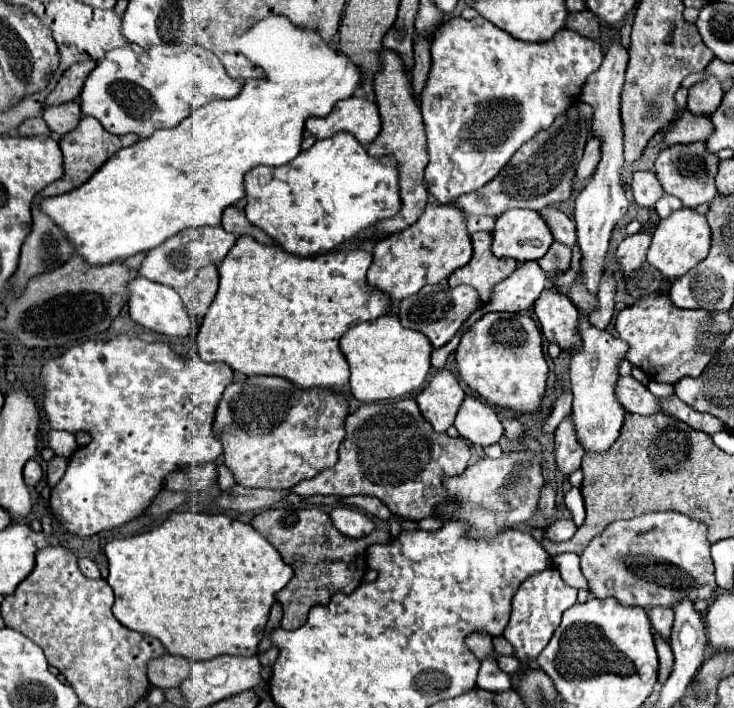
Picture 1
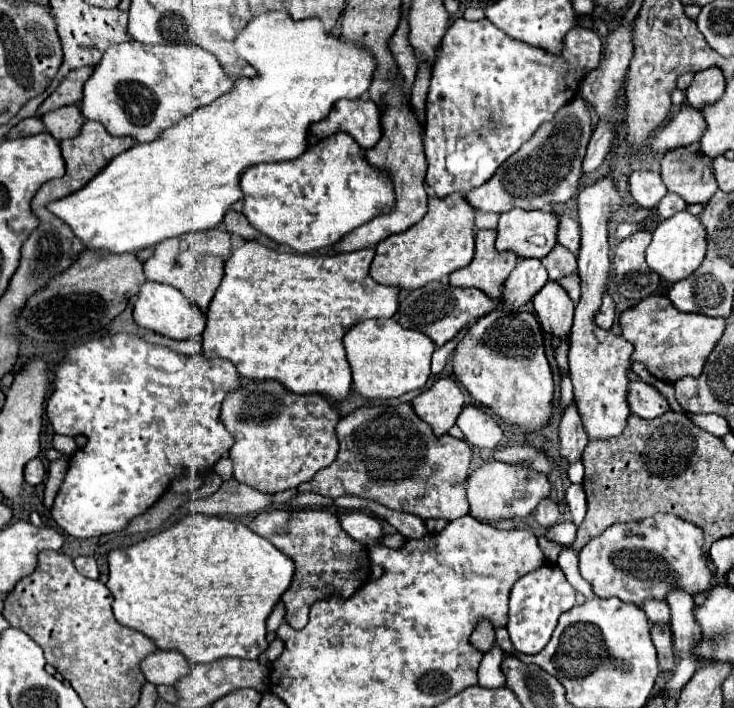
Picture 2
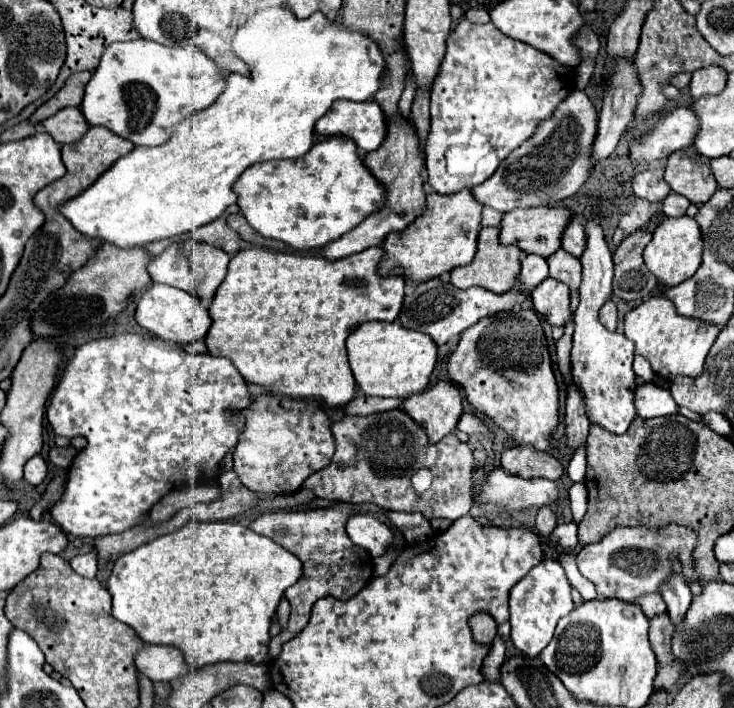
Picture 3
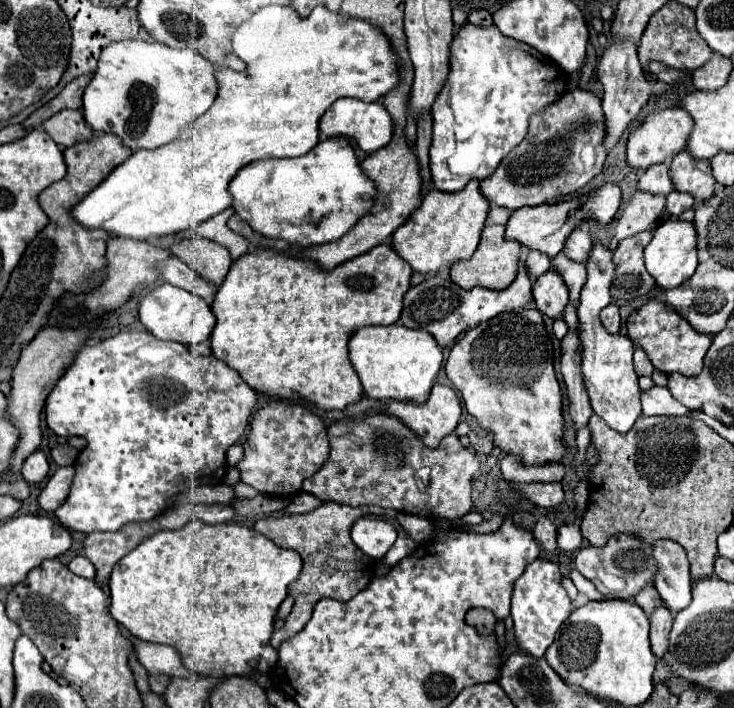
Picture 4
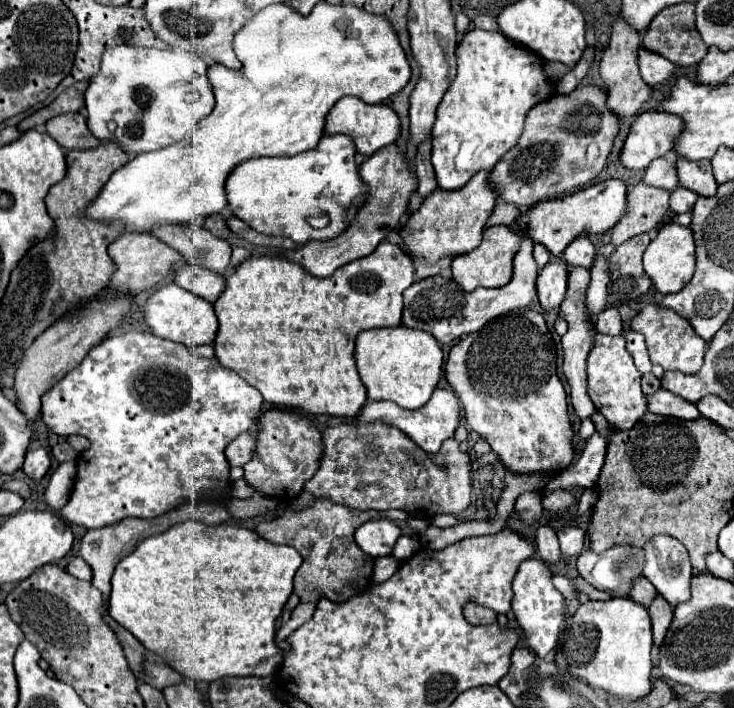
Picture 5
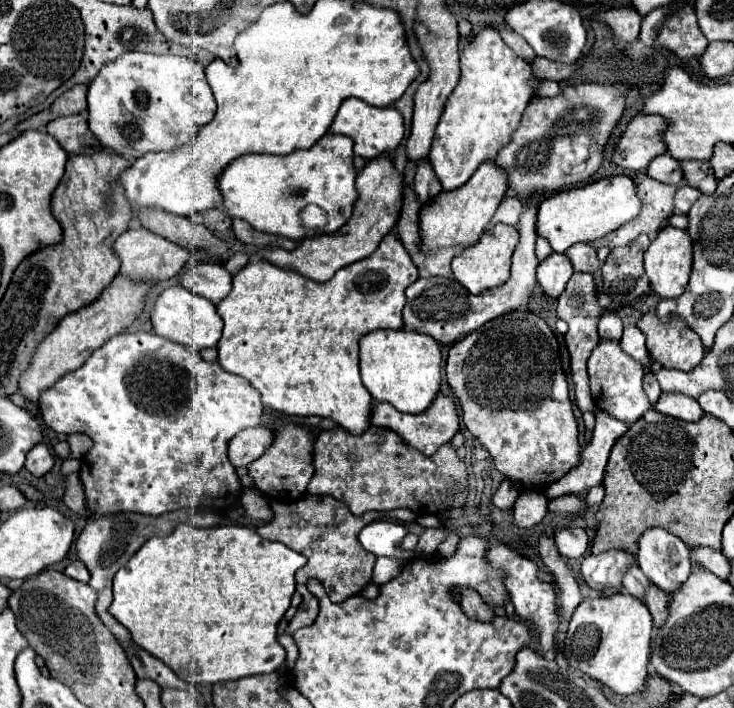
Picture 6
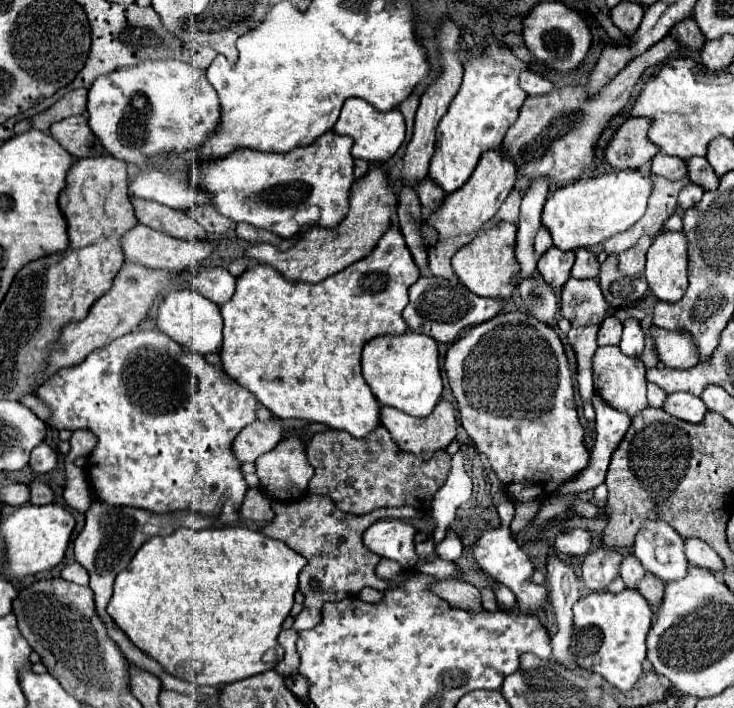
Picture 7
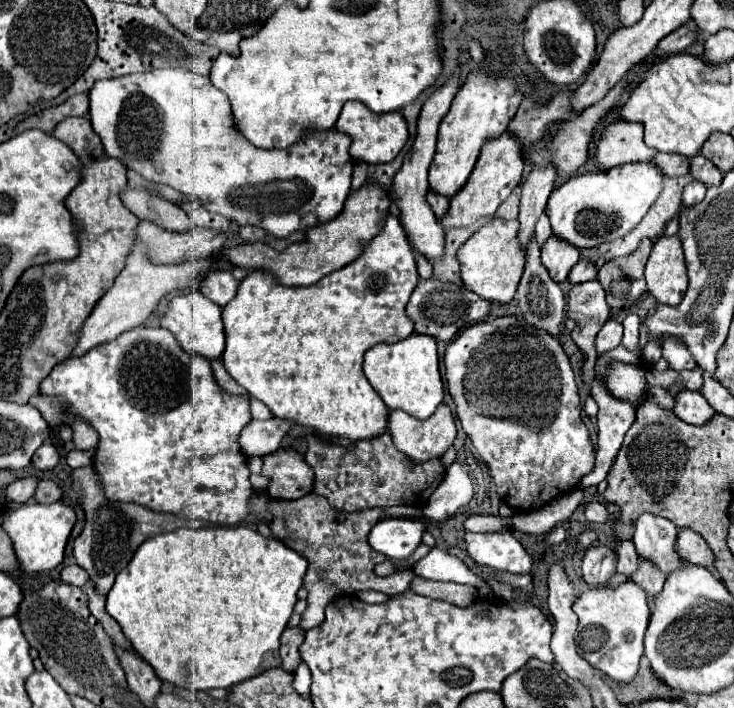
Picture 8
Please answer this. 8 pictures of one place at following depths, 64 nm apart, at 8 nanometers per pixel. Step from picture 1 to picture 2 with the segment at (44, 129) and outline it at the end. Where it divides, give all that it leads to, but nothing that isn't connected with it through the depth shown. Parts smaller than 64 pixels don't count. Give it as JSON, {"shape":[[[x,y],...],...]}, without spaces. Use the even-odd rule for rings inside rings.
{"shape":[[[32,116],[32,118],[26,118],[22,122],[18,122],[10,132],[8,132],[8,138],[22,138],[22,136],[32,136],[32,134],[40,134],[44,132],[46,126],[42,124],[40,118]]]}

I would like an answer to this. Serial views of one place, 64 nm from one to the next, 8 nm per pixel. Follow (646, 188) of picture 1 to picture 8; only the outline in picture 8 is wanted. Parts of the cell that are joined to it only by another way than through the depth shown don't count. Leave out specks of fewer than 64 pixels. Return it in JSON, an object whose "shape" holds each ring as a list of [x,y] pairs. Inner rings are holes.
{"shape":[[[658,152],[654,156],[654,164],[660,168],[660,172],[664,176],[684,176],[690,170],[690,160],[678,156],[678,154],[662,154],[662,152]]]}

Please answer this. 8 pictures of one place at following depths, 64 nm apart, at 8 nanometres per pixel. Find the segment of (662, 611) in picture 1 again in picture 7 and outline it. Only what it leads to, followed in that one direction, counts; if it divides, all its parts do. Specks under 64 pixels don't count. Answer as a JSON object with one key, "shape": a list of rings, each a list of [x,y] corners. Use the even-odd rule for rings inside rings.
{"shape":[[[628,552],[626,556],[624,556],[624,562],[622,562],[622,566],[620,566],[620,576],[622,576],[622,580],[624,580],[624,584],[626,584],[626,588],[638,588],[638,582],[644,578],[644,570],[642,570],[642,564],[638,562],[638,558],[634,558],[634,554],[632,552]]]}

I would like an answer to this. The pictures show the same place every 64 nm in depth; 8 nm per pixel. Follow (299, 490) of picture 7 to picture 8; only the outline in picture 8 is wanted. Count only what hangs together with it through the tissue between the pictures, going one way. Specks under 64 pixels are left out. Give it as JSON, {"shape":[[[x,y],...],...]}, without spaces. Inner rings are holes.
{"shape":[[[278,450],[262,456],[262,472],[268,478],[266,492],[276,500],[298,500],[312,492],[314,470],[296,450]]]}

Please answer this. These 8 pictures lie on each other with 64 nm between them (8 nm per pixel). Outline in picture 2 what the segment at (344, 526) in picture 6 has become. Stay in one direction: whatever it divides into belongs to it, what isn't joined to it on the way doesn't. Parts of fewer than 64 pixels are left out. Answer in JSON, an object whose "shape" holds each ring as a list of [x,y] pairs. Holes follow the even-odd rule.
{"shape":[[[264,510],[250,522],[250,528],[278,546],[278,550],[288,558],[294,558],[296,572],[290,588],[282,594],[282,602],[286,606],[286,622],[296,630],[306,626],[308,612],[314,602],[326,600],[336,594],[348,598],[368,582],[368,546],[354,542],[346,532],[342,532],[336,514],[328,510]],[[336,538],[338,542],[332,542]]]}

